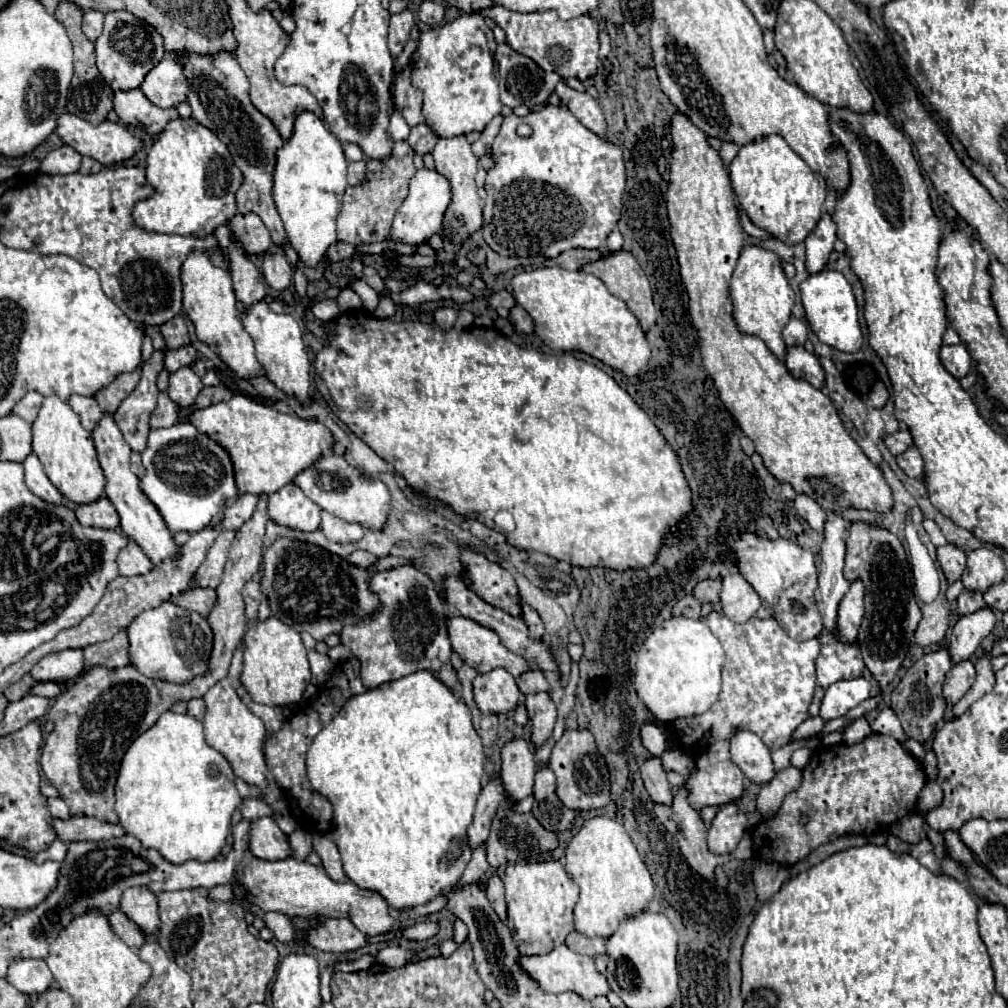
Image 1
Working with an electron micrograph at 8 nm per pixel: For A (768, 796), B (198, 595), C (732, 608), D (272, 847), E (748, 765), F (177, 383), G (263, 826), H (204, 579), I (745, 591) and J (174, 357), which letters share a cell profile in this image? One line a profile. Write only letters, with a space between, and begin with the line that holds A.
A
B
C I
D G
E
F
H
J

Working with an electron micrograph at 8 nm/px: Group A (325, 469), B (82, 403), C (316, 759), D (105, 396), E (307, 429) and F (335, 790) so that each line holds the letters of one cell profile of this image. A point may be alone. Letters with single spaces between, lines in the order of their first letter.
A
B
C F
D
E

